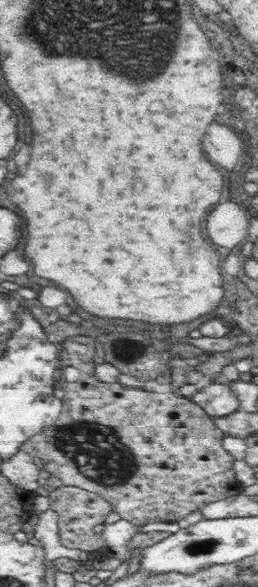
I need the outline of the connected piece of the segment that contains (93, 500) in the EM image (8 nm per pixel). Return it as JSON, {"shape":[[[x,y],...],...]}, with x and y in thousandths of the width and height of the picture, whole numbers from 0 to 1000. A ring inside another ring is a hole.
{"shape":[[[236,828],[213,831],[186,845],[194,867],[221,872],[229,925],[267,935],[306,935],[357,944],[357,954],[426,945],[426,928],[403,920],[395,906],[368,906],[360,899],[384,891],[399,893],[419,872],[434,871],[434,860],[376,843],[364,836],[283,828]]]}

